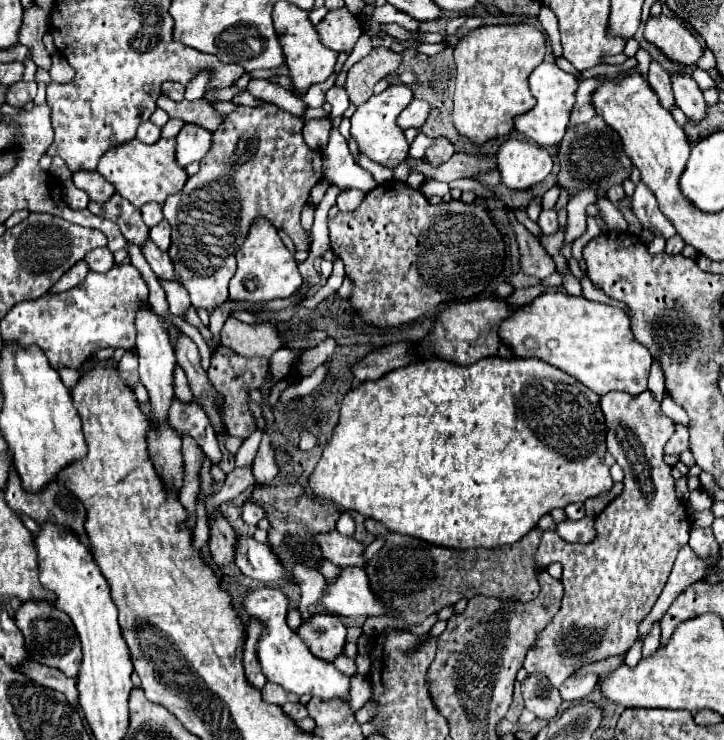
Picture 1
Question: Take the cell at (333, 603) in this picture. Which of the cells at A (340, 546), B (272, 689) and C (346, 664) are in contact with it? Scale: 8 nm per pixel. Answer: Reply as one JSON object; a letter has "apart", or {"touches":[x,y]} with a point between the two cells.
{"A":{"touches":[351,565]},"B":"apart","C":"apart"}

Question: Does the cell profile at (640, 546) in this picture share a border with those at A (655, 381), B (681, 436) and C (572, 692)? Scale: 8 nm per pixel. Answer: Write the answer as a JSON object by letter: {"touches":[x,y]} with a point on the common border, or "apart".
{"A":{"touches":[653,395]},"B":{"touches":[669,438]},"C":{"touches":[563,681]}}

